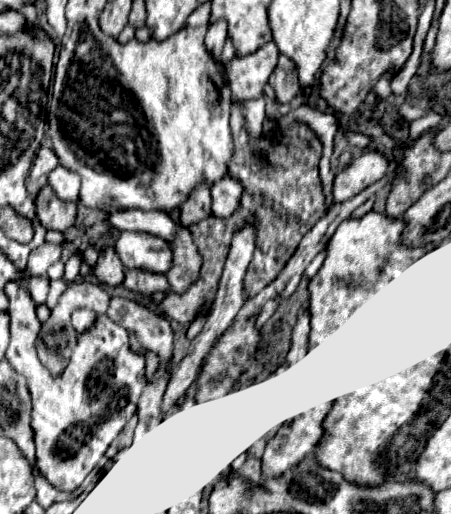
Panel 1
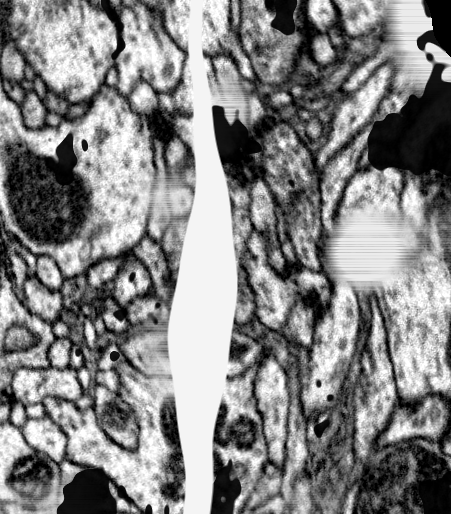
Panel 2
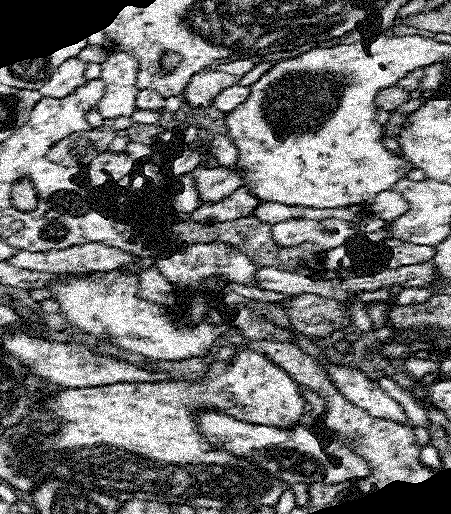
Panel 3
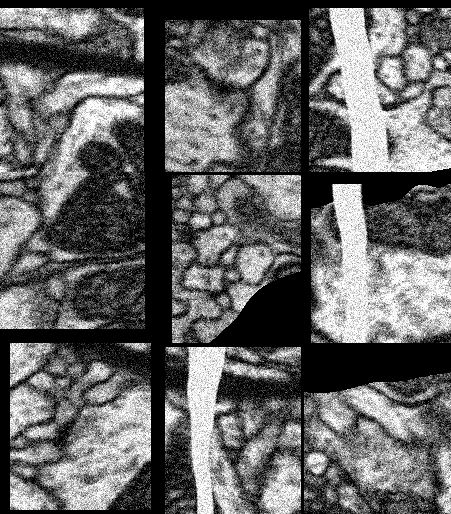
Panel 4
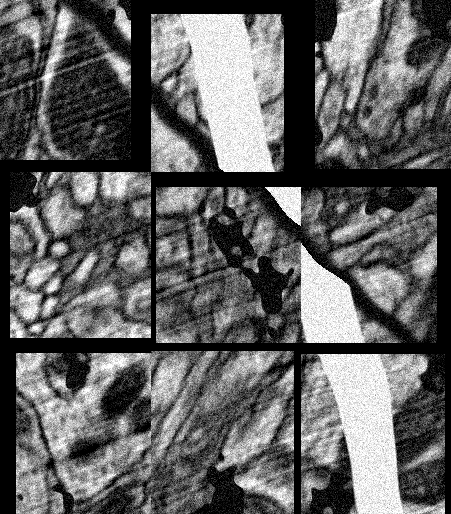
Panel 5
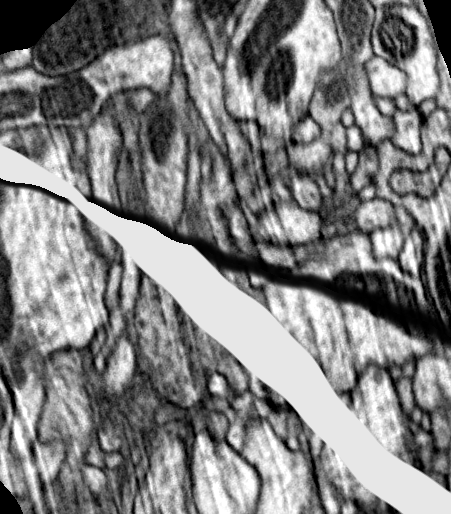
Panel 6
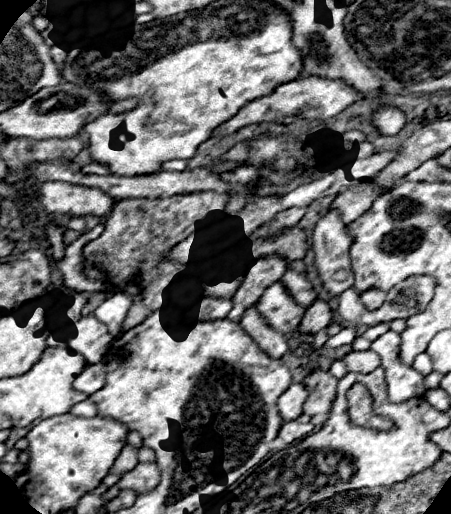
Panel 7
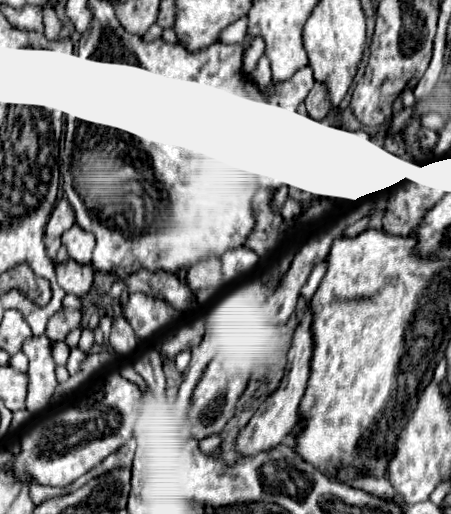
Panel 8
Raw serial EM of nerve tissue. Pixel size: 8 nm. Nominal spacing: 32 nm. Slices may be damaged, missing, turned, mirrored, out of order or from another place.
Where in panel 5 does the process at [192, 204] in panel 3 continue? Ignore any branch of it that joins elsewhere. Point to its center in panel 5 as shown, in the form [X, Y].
[171, 279]

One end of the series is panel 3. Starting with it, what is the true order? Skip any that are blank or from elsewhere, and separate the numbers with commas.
3, 2, 5, 7, 1, 8, 6, 4

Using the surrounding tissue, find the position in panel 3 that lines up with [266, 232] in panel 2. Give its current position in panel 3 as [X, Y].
[248, 276]

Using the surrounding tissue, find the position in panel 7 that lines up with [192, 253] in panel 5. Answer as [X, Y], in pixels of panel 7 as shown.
[262, 295]

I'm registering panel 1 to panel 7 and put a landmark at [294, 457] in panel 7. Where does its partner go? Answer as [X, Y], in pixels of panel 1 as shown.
[25, 143]

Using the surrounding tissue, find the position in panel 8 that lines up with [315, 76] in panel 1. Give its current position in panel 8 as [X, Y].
[346, 94]

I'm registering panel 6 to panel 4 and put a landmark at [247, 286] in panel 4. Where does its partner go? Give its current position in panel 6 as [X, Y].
[408, 82]

